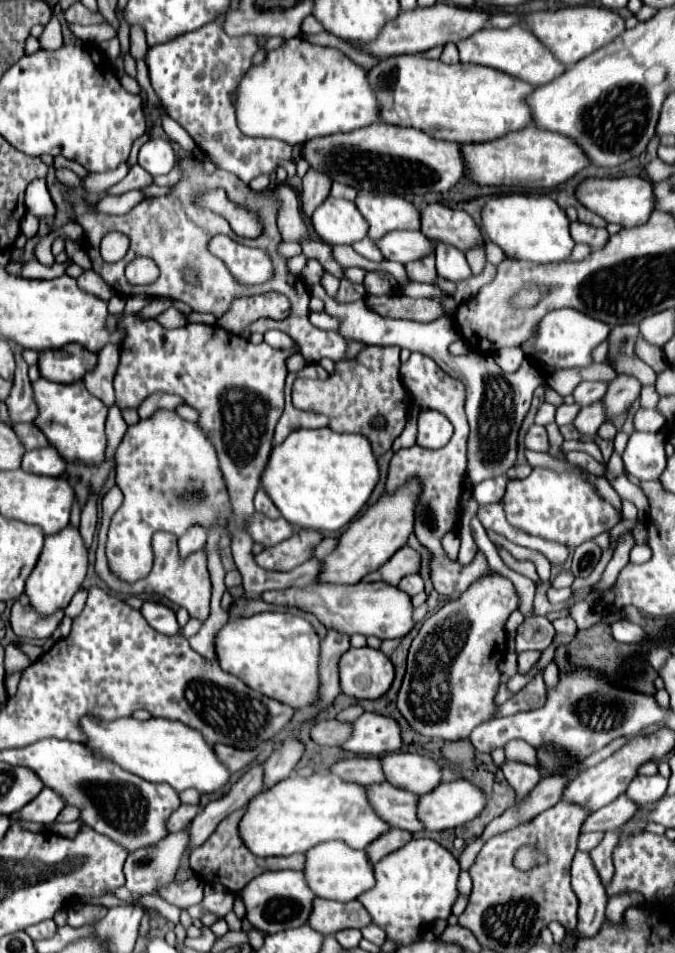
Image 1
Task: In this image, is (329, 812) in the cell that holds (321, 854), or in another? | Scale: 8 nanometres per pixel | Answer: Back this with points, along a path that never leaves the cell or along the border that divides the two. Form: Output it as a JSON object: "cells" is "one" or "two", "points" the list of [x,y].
{"cells":"two","points":[[304,853],[309,851],[309,848],[328,841],[343,841],[349,845],[349,848],[365,851]]}

